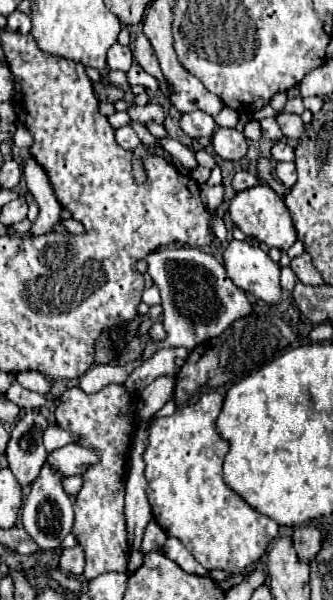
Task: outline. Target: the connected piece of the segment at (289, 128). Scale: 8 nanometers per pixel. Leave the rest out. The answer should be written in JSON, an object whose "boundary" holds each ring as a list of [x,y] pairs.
{"boundary":[[[279,114],[277,122],[279,122],[285,138],[291,142],[299,140],[299,136],[303,134],[303,120],[297,114]]]}

